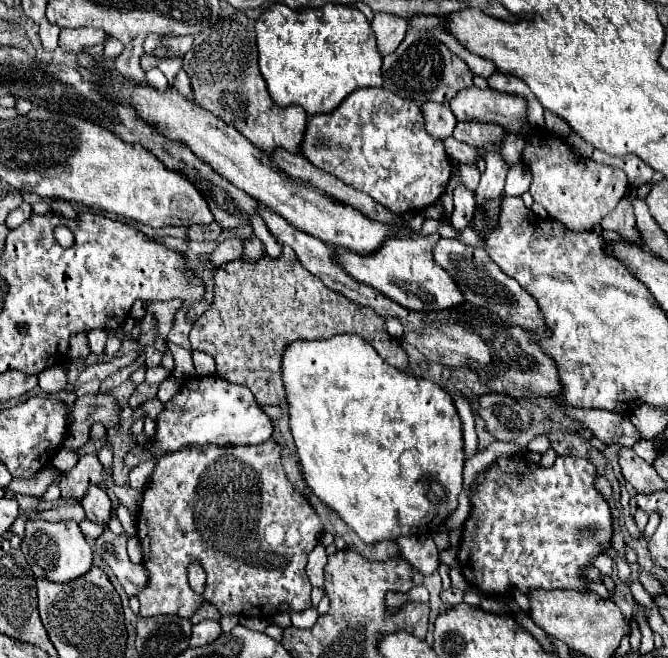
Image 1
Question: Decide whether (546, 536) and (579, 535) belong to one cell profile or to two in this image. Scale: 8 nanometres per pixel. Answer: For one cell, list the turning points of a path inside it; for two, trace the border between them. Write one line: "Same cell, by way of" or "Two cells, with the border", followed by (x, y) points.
Same cell, by way of (563, 534)

